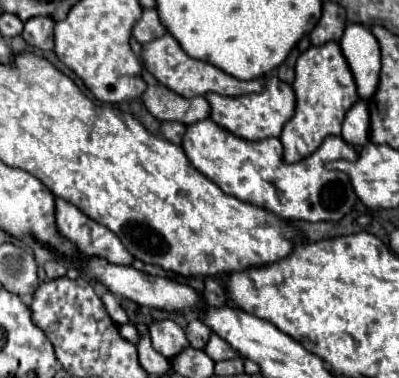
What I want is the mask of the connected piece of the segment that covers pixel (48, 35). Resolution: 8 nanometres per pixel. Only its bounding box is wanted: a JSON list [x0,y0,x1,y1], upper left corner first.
[22,17,54,49]

